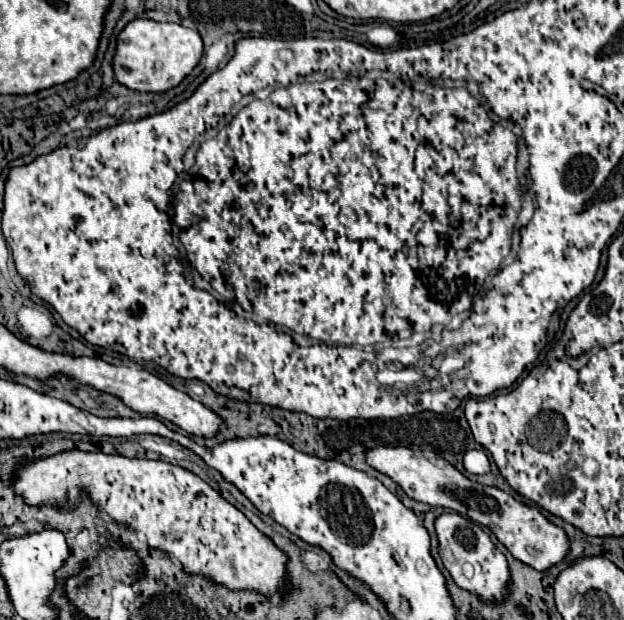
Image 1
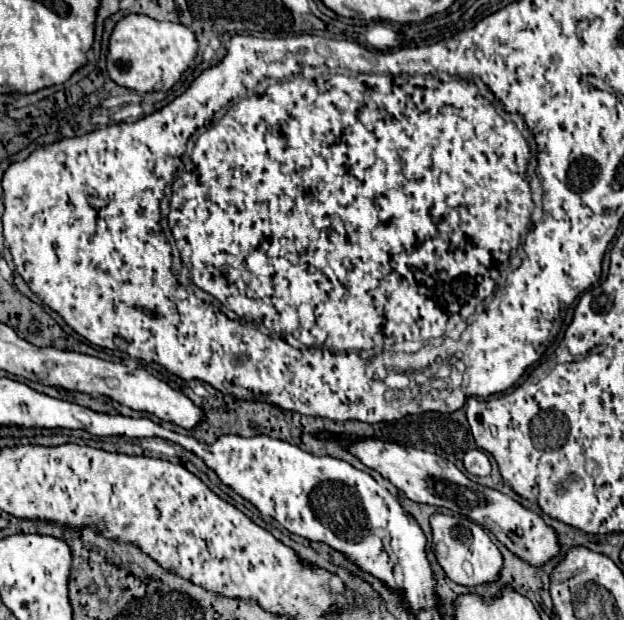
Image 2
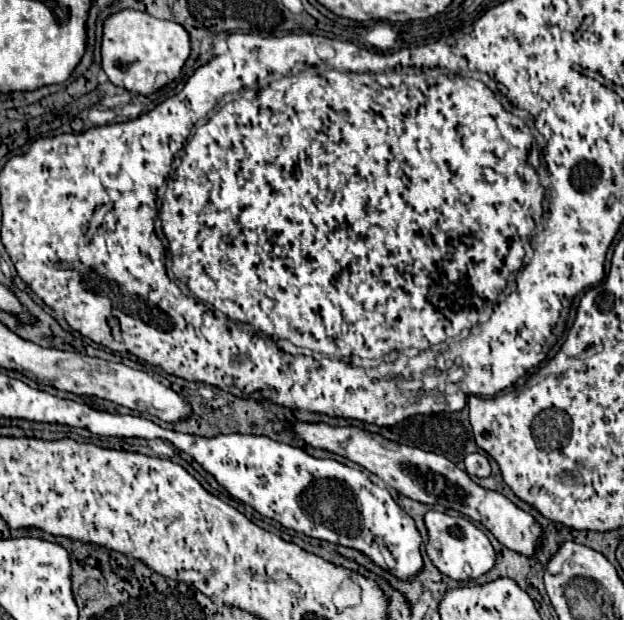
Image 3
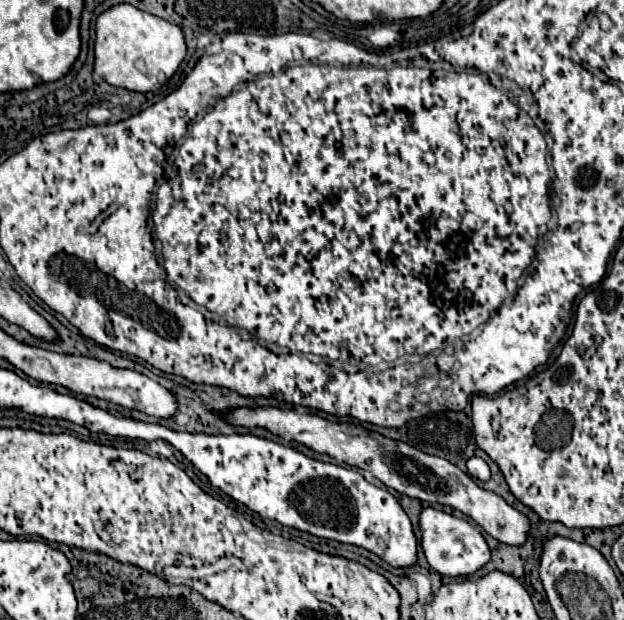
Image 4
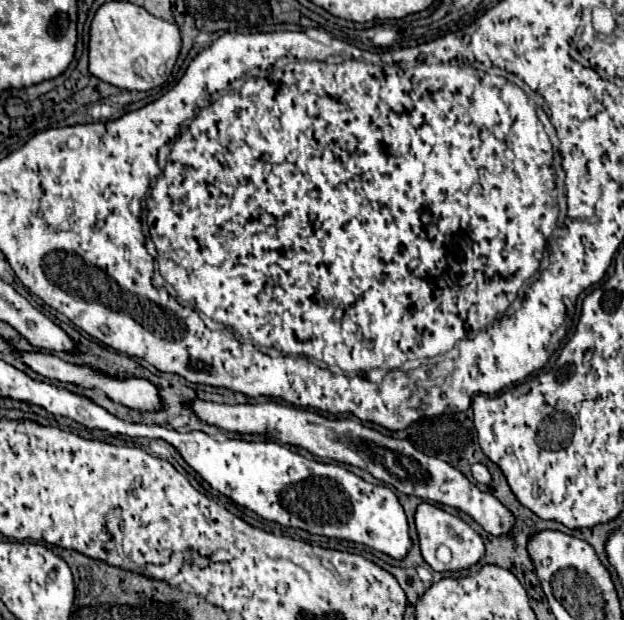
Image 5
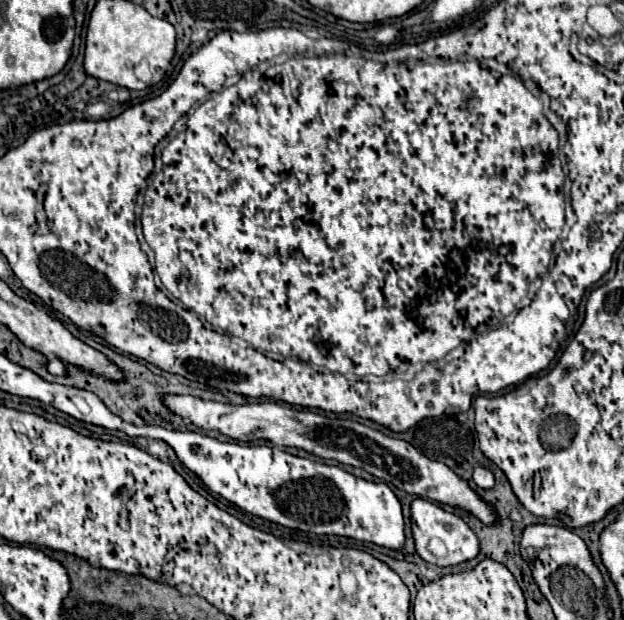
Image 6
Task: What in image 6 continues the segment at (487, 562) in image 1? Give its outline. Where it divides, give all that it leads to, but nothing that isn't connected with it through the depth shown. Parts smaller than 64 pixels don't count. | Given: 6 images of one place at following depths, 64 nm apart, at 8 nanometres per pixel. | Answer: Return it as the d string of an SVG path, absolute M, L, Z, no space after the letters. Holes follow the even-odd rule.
M414 498L412 504L410 504L410 518L412 518L412 536L414 536L414 548L418 552L418 556L430 564L436 564L436 566L454 566L454 564L460 564L460 562L466 562L466 560L472 560L478 550L480 550L480 544L478 544L478 538L476 534L470 530L470 526L456 514L452 512L446 512L442 510L436 502L430 502L430 500L424 500L424 498ZM430 538L440 538L446 546L446 556L444 558L436 558L430 550L428 550L428 542Z

